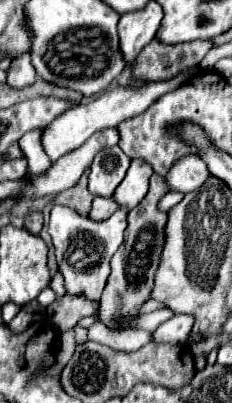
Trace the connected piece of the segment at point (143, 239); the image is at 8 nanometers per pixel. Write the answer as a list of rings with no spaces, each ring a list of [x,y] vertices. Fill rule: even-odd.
[[[155,172],[149,180],[147,196],[129,212],[129,218],[127,218],[129,226],[125,230],[125,242],[119,246],[119,250],[111,258],[111,274],[109,274],[107,286],[101,294],[101,308],[99,308],[99,320],[111,328],[115,328],[115,324],[113,324],[115,316],[119,316],[119,314],[135,316],[137,306],[143,304],[145,300],[149,300],[153,276],[159,266],[159,254],[161,254],[163,240],[165,240],[163,228],[167,222],[167,214],[157,210],[157,202],[163,192],[167,192],[167,186],[163,182],[163,176],[159,176]]]

